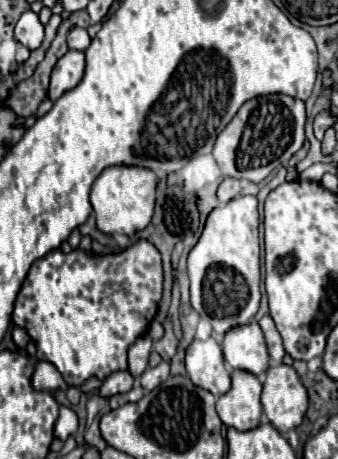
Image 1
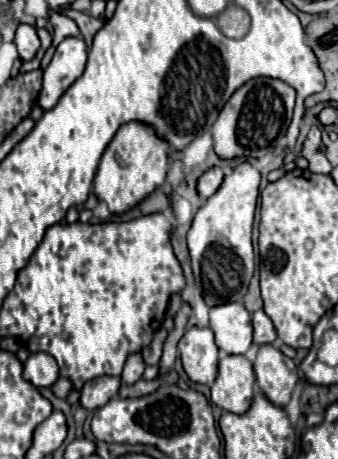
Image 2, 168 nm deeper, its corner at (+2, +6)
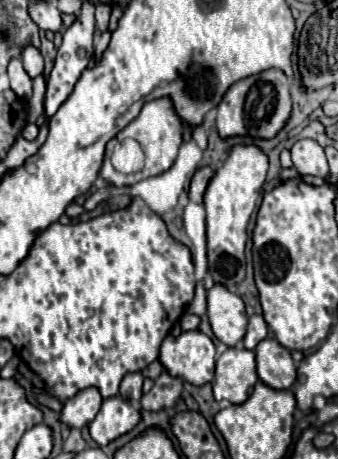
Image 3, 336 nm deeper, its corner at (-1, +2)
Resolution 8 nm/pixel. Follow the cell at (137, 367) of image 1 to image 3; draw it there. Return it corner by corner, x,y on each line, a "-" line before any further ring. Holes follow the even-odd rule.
130,372
128,376
124,376
124,380
120,384
120,396
136,404
142,396
142,380
144,380
144,376
140,372

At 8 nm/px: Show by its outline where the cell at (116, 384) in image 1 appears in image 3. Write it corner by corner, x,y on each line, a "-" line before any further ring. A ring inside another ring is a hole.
86,388
84,392
78,392
72,400
64,402
62,422
70,428
82,428
96,418
102,402
104,400
98,388

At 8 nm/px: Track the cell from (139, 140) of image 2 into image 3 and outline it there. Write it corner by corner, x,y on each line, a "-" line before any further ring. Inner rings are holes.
160,98
160,100
152,100
148,104
144,104
144,108
140,110
140,114
136,116
136,120
132,120
124,130
118,132
118,136
114,138
114,142
108,144
106,148
106,156
104,156
104,164
102,164
102,170
100,170
100,176
104,178
104,182
108,186
114,186
114,188
126,188
126,186
132,186
140,180
146,180
146,178
152,178
152,176
158,176
162,172
166,172
174,160
176,160
176,154
178,154
178,148
182,144
182,124
180,124
180,118
176,116
172,104
168,98
-
122,138
134,138
140,142
144,154
146,154
146,160
144,160
144,168
136,174
120,174
112,168
110,164
110,154
112,154
112,146
116,140
122,140

